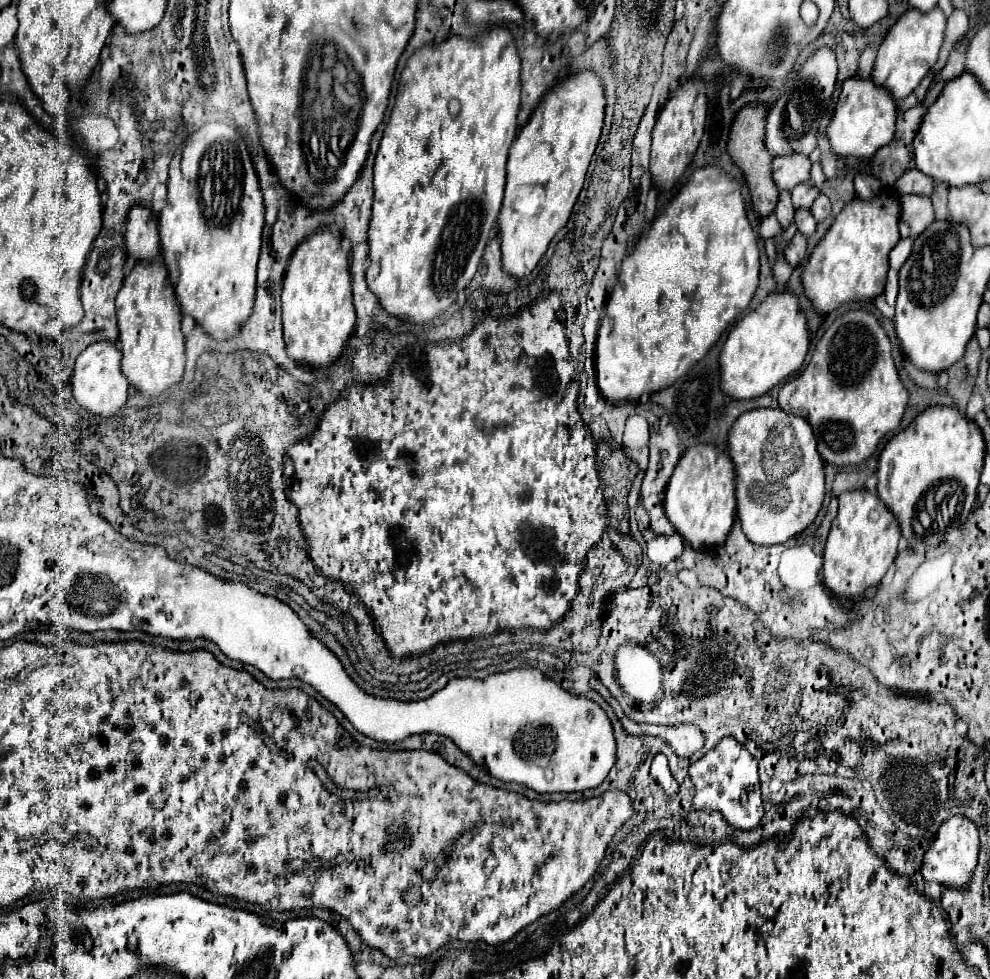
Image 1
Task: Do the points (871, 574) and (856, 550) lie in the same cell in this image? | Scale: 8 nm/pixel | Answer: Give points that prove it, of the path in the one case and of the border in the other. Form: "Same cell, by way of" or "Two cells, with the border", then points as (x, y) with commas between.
Same cell, by way of (863, 564)

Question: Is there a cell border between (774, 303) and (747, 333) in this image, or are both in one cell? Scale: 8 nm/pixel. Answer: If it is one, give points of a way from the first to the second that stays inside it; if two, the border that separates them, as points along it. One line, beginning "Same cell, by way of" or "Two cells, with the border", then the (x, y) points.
Same cell, by way of (762, 331)

